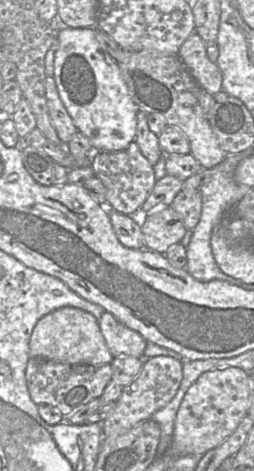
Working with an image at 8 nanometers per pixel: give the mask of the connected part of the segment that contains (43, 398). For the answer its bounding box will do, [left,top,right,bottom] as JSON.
[25,357,112,417]

